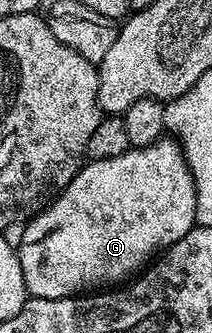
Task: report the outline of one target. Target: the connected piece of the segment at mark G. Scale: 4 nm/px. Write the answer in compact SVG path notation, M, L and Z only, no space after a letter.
M162 136L161 140L156 141L154 145L131 147L123 155L119 155L115 159L89 161L82 164L81 169L75 175L75 179L71 179L69 186L58 197L54 197L44 209L40 210L25 225L23 239L17 249L17 258L23 267L25 292L29 297L38 297L39 299L63 299L64 297L85 295L90 291L105 291L110 287L120 286L122 283L128 282L134 275L140 274L162 251L172 247L179 239L183 239L183 235L191 232L196 224L195 183L191 179L191 171L185 162L181 144L172 136Z

